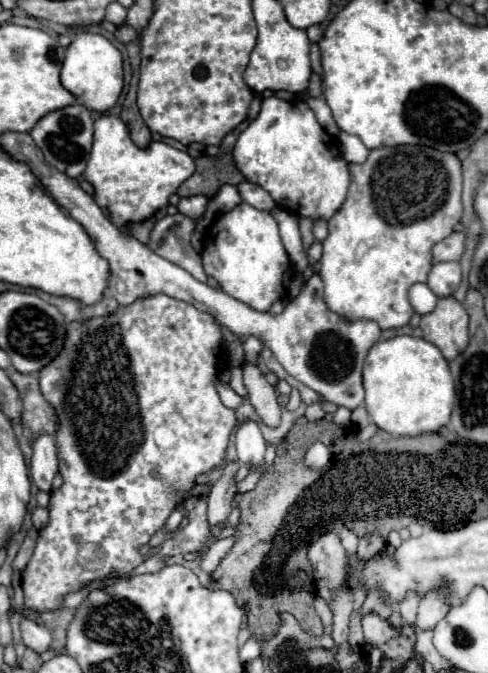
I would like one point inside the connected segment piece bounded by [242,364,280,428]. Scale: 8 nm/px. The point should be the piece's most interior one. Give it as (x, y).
(262, 396)

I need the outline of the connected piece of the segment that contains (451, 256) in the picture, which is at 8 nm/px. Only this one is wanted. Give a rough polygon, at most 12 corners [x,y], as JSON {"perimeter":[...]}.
{"perimeter":[[452,232],[432,248],[434,262],[460,260],[466,232]]}

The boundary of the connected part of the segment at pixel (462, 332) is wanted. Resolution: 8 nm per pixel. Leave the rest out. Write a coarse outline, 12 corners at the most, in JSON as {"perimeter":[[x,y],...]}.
{"perimeter":[[454,296],[420,320],[446,360],[468,346],[468,314]]}

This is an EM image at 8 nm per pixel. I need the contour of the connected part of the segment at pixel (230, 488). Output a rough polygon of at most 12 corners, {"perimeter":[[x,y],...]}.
{"perimeter":[[238,462],[226,464],[222,478],[210,486],[208,522],[228,526],[234,474]]}

